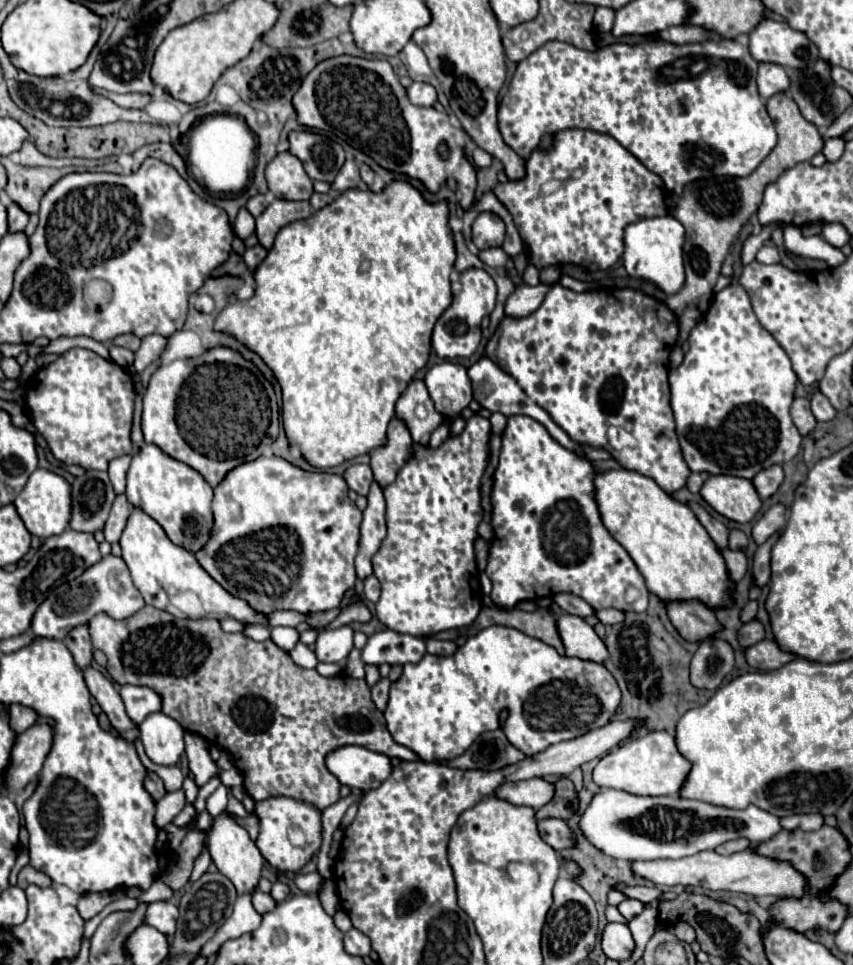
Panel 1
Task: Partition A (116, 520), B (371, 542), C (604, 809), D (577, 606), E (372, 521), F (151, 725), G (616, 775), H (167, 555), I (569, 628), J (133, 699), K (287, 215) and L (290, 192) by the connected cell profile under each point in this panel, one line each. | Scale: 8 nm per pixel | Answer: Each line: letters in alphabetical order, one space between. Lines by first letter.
A
B E
C
D
F
G
H
I
J
K
L

